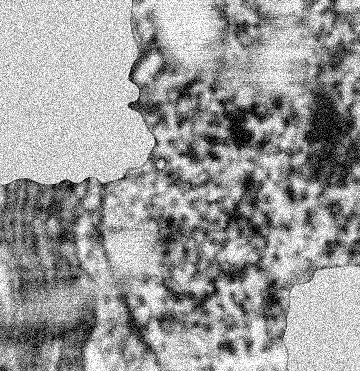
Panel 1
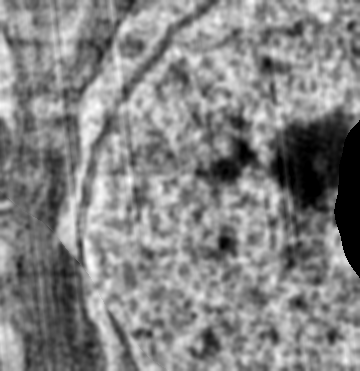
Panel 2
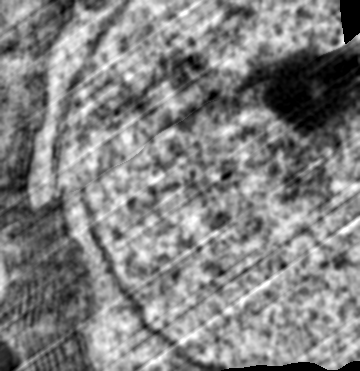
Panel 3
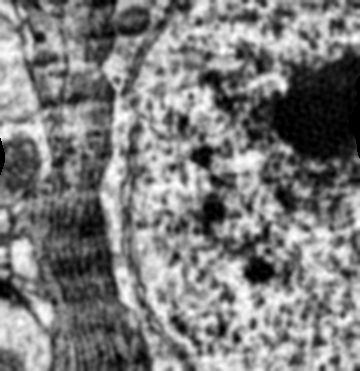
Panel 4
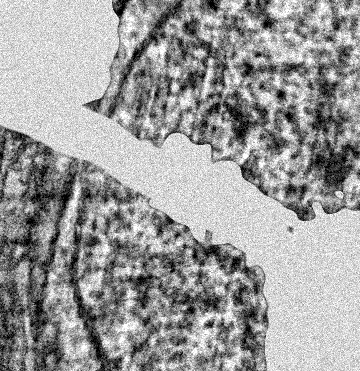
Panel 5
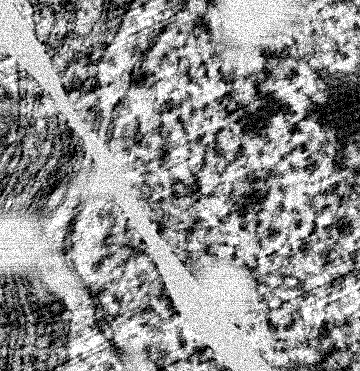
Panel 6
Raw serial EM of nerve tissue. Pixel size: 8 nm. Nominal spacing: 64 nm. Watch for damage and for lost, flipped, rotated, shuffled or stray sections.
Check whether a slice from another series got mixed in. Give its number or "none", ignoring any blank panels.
none

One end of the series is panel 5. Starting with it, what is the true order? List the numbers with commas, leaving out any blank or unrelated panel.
5, 1, 6, 2, 3, 4

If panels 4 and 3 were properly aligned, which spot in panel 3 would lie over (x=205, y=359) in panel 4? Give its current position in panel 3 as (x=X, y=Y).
(x=156, y=303)

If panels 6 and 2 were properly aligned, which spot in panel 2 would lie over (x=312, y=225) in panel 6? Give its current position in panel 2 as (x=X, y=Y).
(x=281, y=276)

